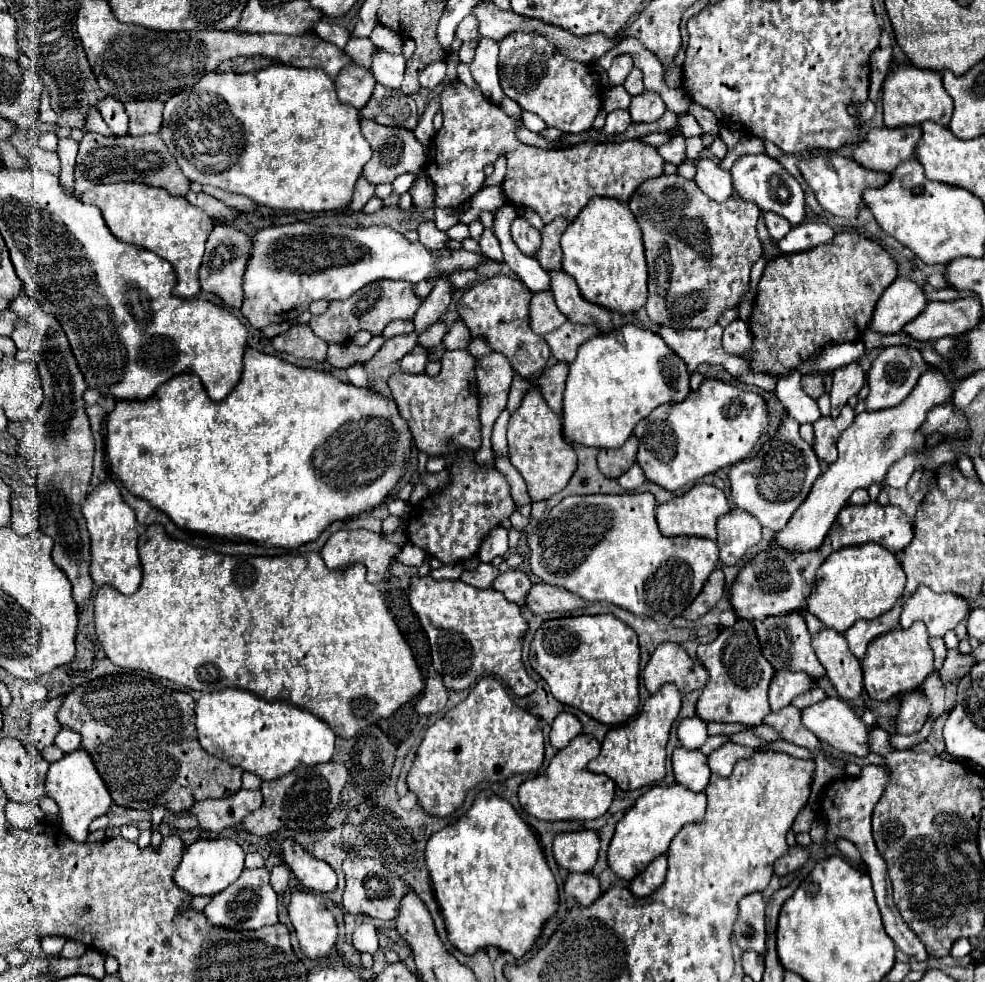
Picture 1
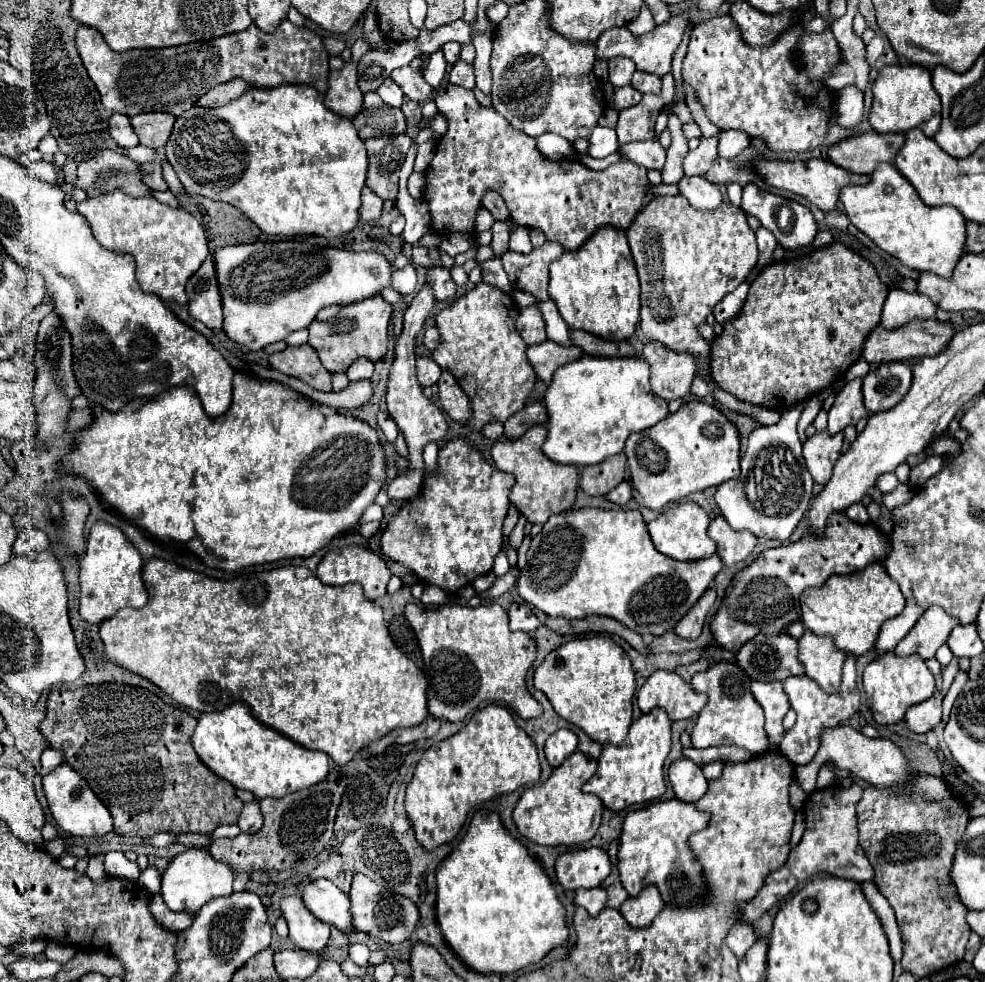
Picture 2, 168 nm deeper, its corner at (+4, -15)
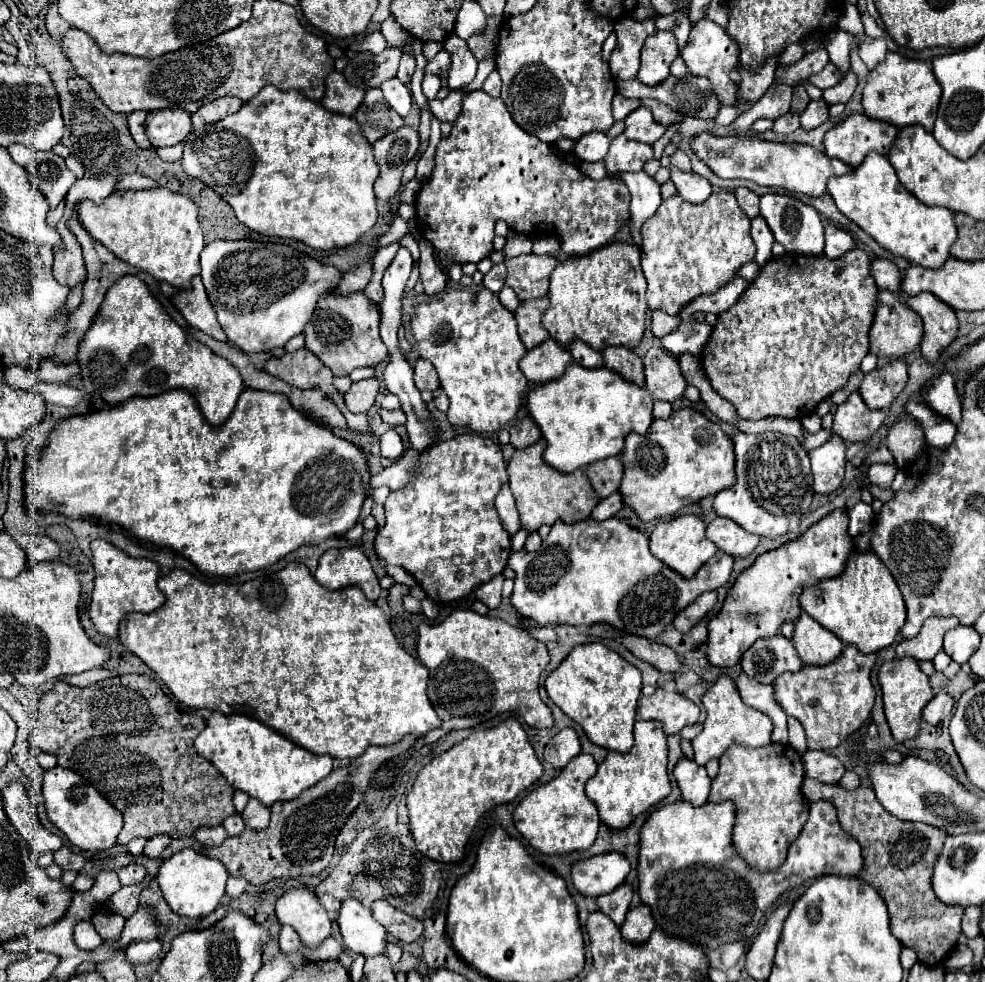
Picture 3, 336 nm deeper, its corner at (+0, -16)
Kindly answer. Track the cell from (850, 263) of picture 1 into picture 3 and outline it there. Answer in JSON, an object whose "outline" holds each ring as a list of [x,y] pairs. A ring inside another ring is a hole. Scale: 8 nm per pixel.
{"outline":[[[853,248],[849,252],[845,252],[841,258],[831,260],[825,254],[821,256],[801,256],[801,254],[783,254],[777,258],[771,258],[759,272],[759,276],[751,282],[751,286],[741,294],[739,302],[723,312],[713,328],[713,334],[709,338],[709,342],[703,348],[703,356],[701,356],[701,364],[703,370],[711,382],[711,386],[719,392],[719,396],[723,396],[725,400],[729,400],[735,408],[737,414],[741,418],[749,418],[749,420],[759,420],[759,418],[769,418],[769,416],[783,416],[783,418],[795,418],[801,420],[809,414],[813,414],[813,410],[817,408],[817,404],[821,400],[825,400],[827,396],[831,396],[835,390],[843,388],[849,380],[851,374],[855,374],[859,370],[861,360],[867,356],[869,352],[869,330],[871,324],[875,320],[875,310],[877,310],[877,284],[871,276],[871,260],[865,254],[865,250],[861,248]]]}

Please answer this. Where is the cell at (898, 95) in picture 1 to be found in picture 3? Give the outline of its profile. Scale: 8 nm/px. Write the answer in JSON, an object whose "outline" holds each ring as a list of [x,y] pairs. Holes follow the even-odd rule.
{"outline":[[[889,52],[885,62],[877,64],[877,68],[869,72],[867,84],[863,88],[865,114],[873,120],[881,122],[885,120],[897,128],[921,124],[927,132],[931,132],[939,100],[941,100],[941,86],[937,84],[931,66],[921,60],[907,60],[895,52]]]}

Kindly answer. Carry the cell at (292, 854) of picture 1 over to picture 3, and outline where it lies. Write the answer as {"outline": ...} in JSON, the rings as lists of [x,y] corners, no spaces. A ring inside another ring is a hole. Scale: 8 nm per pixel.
{"outline":[[[345,898],[337,912],[337,924],[343,936],[343,944],[363,956],[375,956],[385,952],[387,932],[377,924],[367,906],[359,900]]]}

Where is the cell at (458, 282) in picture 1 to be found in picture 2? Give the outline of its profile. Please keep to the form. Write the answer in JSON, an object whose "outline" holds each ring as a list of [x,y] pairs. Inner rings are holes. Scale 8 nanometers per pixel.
{"outline":[[[431,267],[425,273],[425,283],[429,283],[429,287],[433,289],[433,295],[437,301],[447,301],[455,297],[455,289],[457,285],[453,283],[449,269],[445,267]]]}

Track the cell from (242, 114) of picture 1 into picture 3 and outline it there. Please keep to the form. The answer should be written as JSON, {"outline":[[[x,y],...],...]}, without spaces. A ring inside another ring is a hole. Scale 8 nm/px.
{"outline":[[[265,86],[239,112],[201,130],[191,130],[183,142],[181,164],[187,176],[213,188],[247,228],[263,236],[293,238],[317,250],[331,250],[355,244],[377,222],[373,182],[379,168],[359,124],[353,118],[325,110],[317,100],[297,90]]]}

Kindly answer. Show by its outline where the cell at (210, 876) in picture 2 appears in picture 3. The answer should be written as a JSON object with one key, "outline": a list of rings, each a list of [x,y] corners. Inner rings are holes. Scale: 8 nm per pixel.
{"outline":[[[183,848],[181,852],[175,852],[171,858],[167,858],[161,864],[157,874],[159,888],[165,900],[169,902],[169,906],[173,908],[173,912],[189,918],[203,918],[219,906],[225,894],[227,878],[229,878],[229,872],[221,862],[197,852],[195,848]]]}

